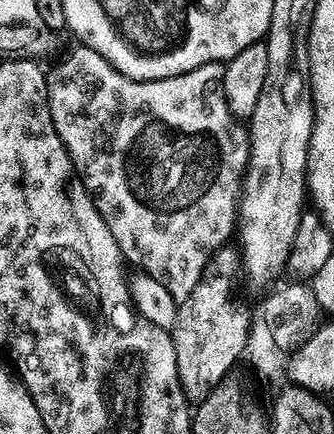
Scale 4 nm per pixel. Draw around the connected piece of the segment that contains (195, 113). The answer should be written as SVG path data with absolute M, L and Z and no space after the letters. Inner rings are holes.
M78 44L58 65L48 66L45 74L47 83L47 99L51 107L51 119L55 123L55 131L59 131L59 139L65 144L69 158L73 164L73 170L77 172L77 178L85 185L85 189L92 197L99 215L103 215L103 223L107 223L107 231L115 239L122 258L130 266L138 265L140 272L146 273L167 287L171 295L183 302L191 291L195 291L195 283L199 283L201 273L205 270L205 264L209 257L223 245L235 231L237 210L241 199L241 183L245 180L245 169L249 165L249 130L227 107L225 92L223 91L223 75L225 65L220 61L203 63L195 67L195 71L187 71L183 75L171 75L167 79L155 79L154 81L136 81L127 75L123 75L103 55Z

